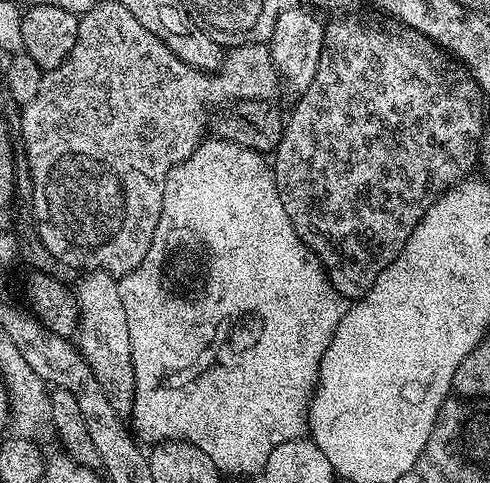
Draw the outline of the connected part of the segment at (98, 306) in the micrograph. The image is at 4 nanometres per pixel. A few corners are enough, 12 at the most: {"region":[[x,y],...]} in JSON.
{"region":[[84,272],[74,288],[78,351],[110,406],[136,383],[120,285]]}

